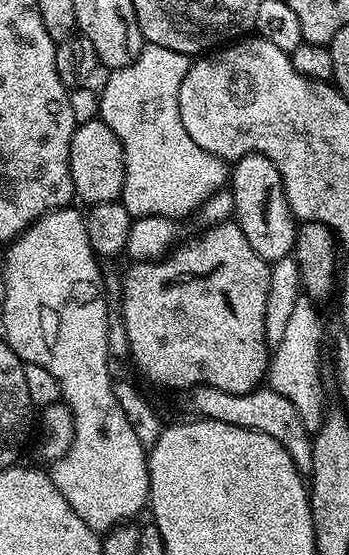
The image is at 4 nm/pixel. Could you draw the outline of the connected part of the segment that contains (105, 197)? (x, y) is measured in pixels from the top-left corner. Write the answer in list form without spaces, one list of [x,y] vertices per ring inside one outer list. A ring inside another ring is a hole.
[[[98,117],[88,122],[78,123],[69,144],[69,168],[73,176],[75,198],[87,202],[88,207],[109,204],[122,199],[125,184],[125,160],[121,140]]]

